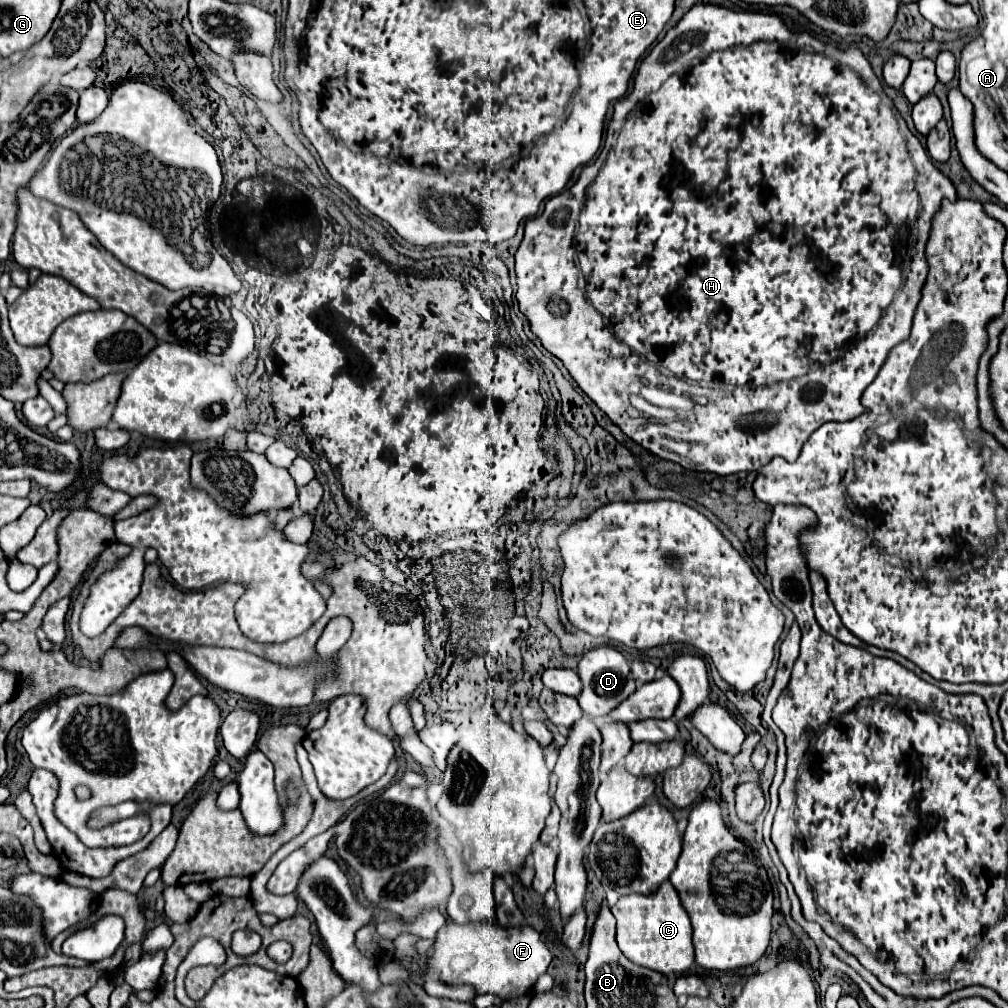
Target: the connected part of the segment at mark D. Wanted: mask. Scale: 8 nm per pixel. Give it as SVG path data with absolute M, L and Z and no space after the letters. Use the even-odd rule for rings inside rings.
M596 647L596 649L588 651L582 657L582 661L578 663L578 675L584 683L578 703L580 703L582 711L594 719L606 717L610 711L614 711L614 707L618 707L618 703L622 703L628 695L632 695L636 691L636 681L632 679L630 665L624 659L624 655L620 651L616 651L614 647Z

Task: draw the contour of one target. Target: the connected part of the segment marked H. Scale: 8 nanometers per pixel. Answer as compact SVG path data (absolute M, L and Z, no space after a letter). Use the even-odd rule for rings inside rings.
M694 5L666 35L662 41L658 41L652 51L648 53L646 59L642 59L638 73L634 77L634 89L630 95L626 95L624 99L620 99L614 105L614 113L612 119L608 121L608 129L606 129L606 143L604 149L600 151L598 159L592 165L586 165L580 173L580 177L576 179L574 185L570 185L566 191L554 195L552 199L546 201L544 213L538 217L532 217L526 221L526 231L524 231L524 239L516 251L516 283L518 283L518 305L520 311L524 311L524 315L530 321L530 327L534 331L534 335L542 341L544 349L548 349L552 355L556 355L558 359L562 359L564 367L570 371L570 375L574 377L574 381L580 385L580 389L608 415L608 419L618 425L630 439L634 439L636 443L640 443L644 449L648 449L650 453L668 459L668 461L676 461L680 463L684 469L692 469L692 471L710 471L716 475L732 475L732 473L740 473L740 471L758 471L760 467L764 467L766 463L772 461L772 457L780 455L786 461L794 461L800 455L800 449L804 445L804 441L812 435L812 431L816 431L822 423L826 421L848 421L858 417L864 407L860 405L860 397L862 391L874 381L874 377L878 375L880 367L884 365L890 349L894 345L898 345L900 341L908 339L910 335L910 327L912 327L912 317L916 311L916 305L922 297L920 289L924 287L926 275L928 275L928 263L924 257L924 247L930 235L930 227L932 227L932 217L940 211L942 207L942 199L948 201L956 201L956 189L950 183L950 179L940 173L934 163L930 161L930 157L926 155L924 147L920 145L920 141L910 133L910 129L906 127L906 121L898 115L892 99L888 99L888 95L882 89L880 79L874 75L868 59L862 55L860 49L849 45L843 47L841 45L824 43L815 37L810 37L804 30L790 30L775 14L766 14L753 11L735 12L720 5ZM914 179L920 179L920 193L916 189ZM636 353L644 353L644 355L662 355L658 359L658 363L662 363L662 367L666 367L668 371L672 371L676 377L684 377L696 385L702 387L712 387L712 389L722 389L722 391L732 391L734 393L734 403L730 403L726 399L712 399L706 405L698 405L694 411L686 413L686 411L678 411L678 419L670 419L668 425L668 433L666 433L666 419L652 419L640 411L636 411L630 405L630 395L638 395L642 383L638 379L640 375L640 365L638 365L638 355ZM666 437L674 439L674 441L688 441L694 443L694 457L676 457L674 451L666 453Z

